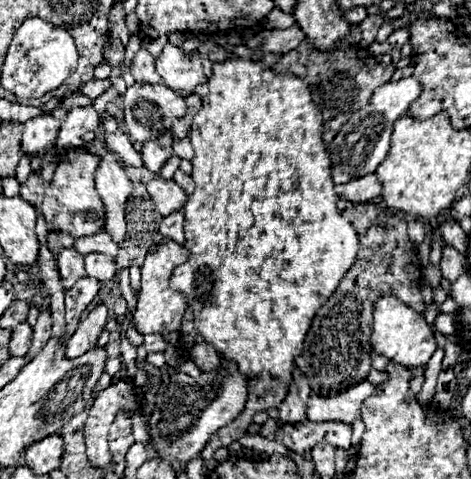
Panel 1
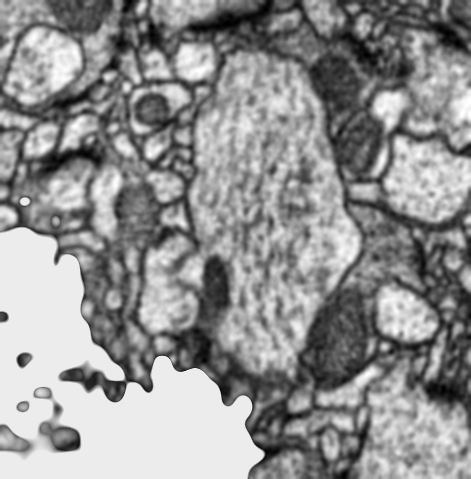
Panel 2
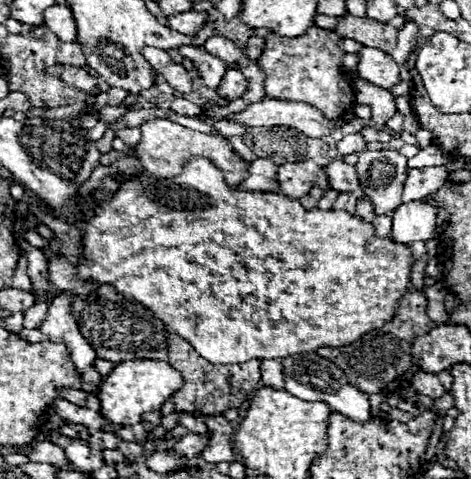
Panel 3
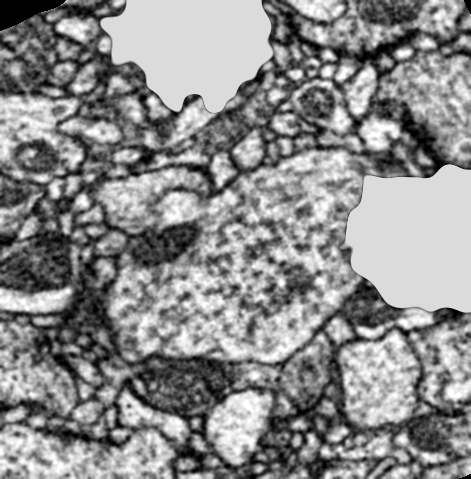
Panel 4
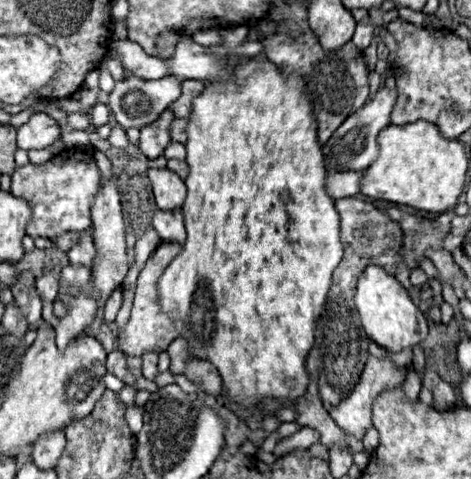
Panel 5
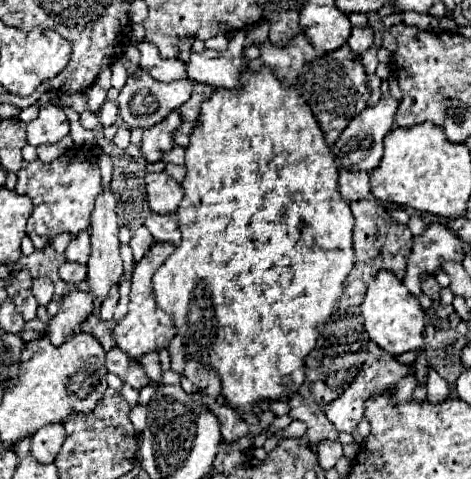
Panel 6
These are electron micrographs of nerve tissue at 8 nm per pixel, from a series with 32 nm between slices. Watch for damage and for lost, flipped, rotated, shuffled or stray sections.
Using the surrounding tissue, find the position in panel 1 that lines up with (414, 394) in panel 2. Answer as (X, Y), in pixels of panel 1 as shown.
(409, 414)

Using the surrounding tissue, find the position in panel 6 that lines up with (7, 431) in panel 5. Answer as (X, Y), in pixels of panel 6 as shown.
(7, 427)

